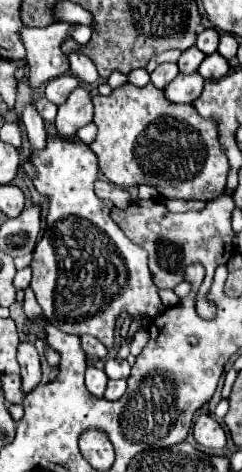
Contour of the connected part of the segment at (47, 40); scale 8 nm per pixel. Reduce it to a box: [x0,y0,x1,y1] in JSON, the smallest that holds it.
[21,23,91,71]

